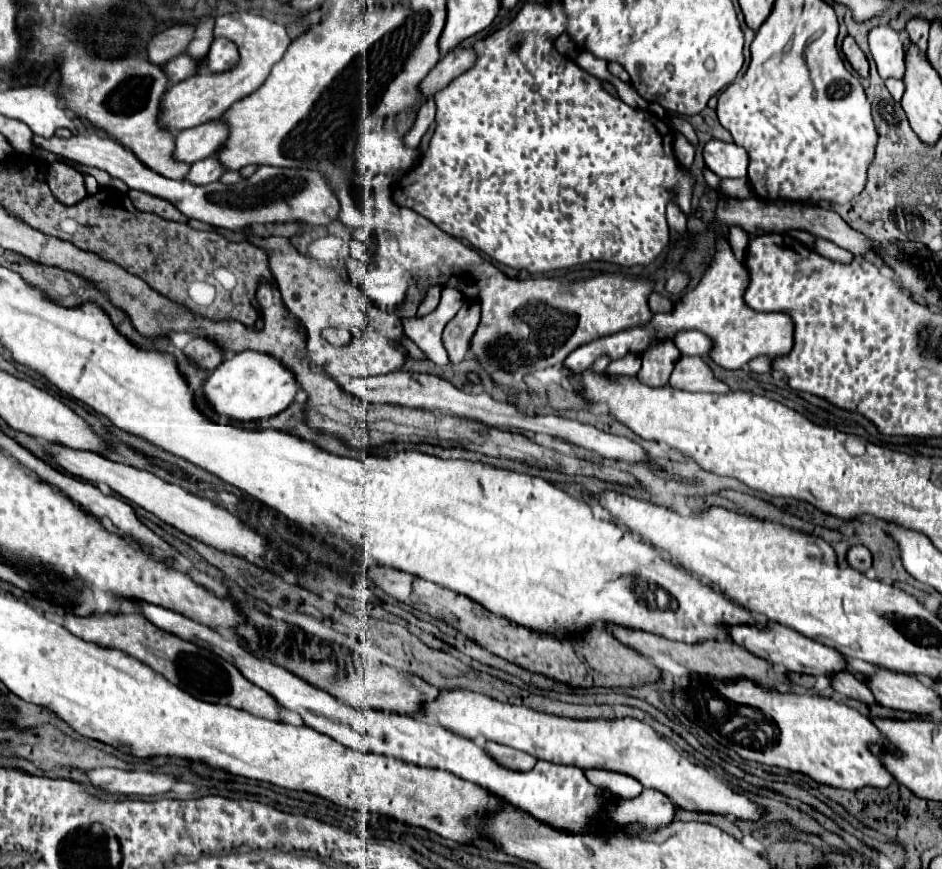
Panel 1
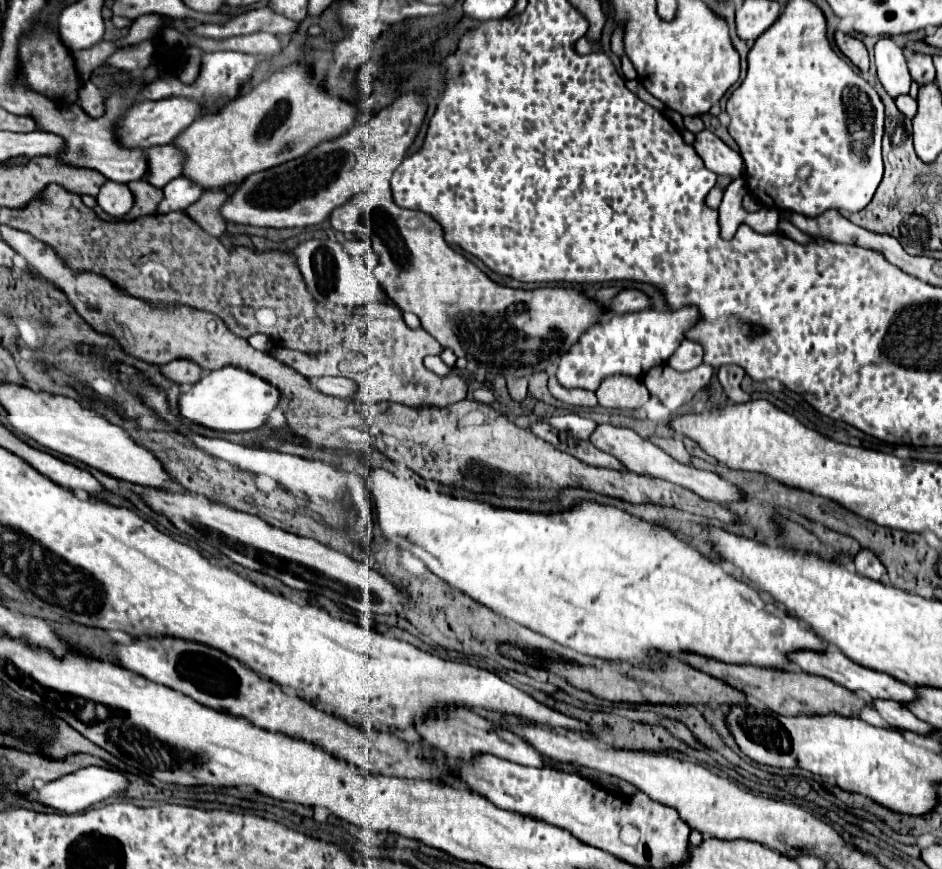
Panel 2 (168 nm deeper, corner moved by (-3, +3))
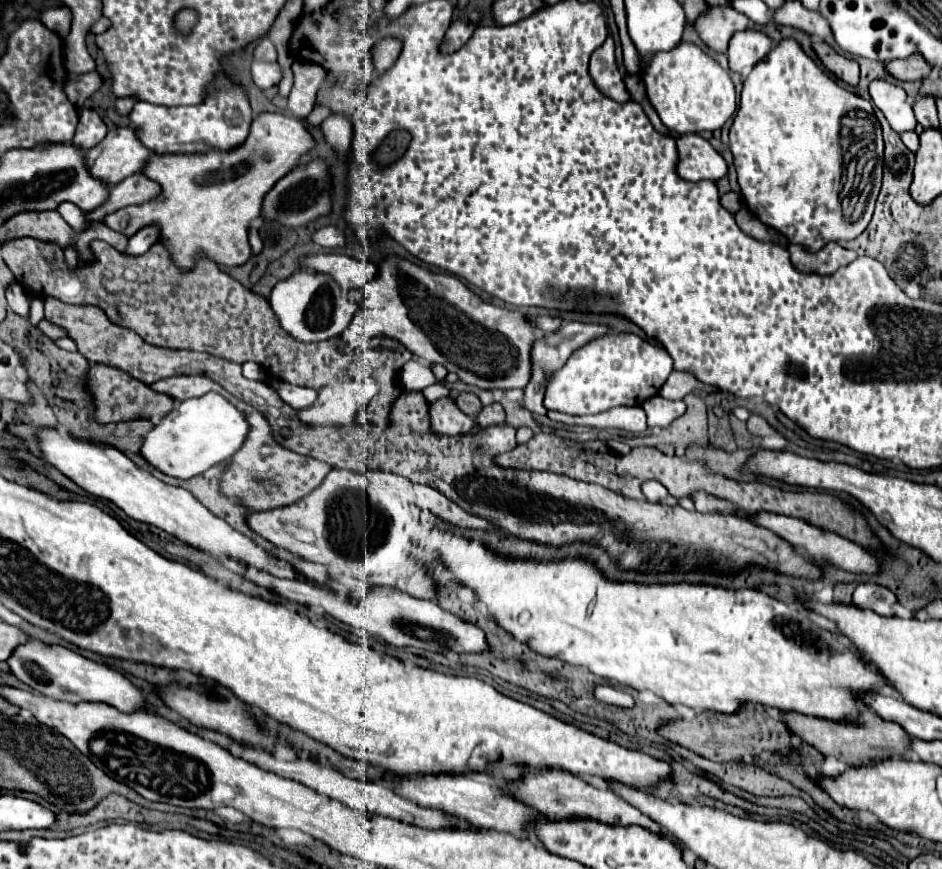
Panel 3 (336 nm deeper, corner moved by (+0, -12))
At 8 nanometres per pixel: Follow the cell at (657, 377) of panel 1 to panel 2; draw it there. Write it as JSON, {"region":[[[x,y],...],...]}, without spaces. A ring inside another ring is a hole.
{"region":[[[668,364],[652,368],[644,376],[644,384],[652,396],[656,396],[668,410],[676,412],[688,404],[696,392],[700,392],[712,378],[712,368],[702,364],[690,372],[676,372]]]}

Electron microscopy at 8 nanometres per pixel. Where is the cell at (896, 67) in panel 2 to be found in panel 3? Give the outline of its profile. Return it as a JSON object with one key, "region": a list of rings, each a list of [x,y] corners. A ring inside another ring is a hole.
{"region":[[[873,79],[869,83],[869,93],[871,93],[873,105],[883,111],[883,115],[887,117],[893,131],[903,133],[903,131],[915,129],[917,121],[915,121],[913,107],[911,107],[903,87],[895,85],[891,81],[885,81],[885,79]]]}

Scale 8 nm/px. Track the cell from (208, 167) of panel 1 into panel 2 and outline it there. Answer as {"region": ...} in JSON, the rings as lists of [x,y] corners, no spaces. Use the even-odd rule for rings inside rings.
{"region":[[[178,176],[168,186],[164,186],[164,198],[158,204],[156,214],[168,214],[176,210],[186,210],[202,196],[202,188],[192,184],[188,178]]]}

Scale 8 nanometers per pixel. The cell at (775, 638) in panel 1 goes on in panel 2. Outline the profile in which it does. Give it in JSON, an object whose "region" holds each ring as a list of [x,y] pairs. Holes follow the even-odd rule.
{"region":[[[826,650],[826,652],[792,652],[790,654],[790,660],[800,666],[806,674],[816,674],[816,676],[824,676],[836,684],[842,684],[846,688],[852,688],[854,692],[866,692],[872,700],[896,700],[900,704],[910,704],[914,700],[920,698],[918,690],[904,684],[904,682],[898,682],[896,678],[892,676],[886,676],[882,672],[874,672],[870,668],[864,668],[856,662],[852,662],[848,656],[844,656],[842,652],[838,650]]]}

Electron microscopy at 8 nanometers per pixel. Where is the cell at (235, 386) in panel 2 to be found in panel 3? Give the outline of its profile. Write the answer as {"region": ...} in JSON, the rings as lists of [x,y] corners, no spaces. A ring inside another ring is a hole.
{"region":[[[207,393],[203,397],[185,399],[173,407],[155,427],[147,433],[145,443],[141,447],[141,455],[159,471],[189,479],[211,465],[231,459],[249,435],[247,415],[237,409],[229,399],[219,393]]]}

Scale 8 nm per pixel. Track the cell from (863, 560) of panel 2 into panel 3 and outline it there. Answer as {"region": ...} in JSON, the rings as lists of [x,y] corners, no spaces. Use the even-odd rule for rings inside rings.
{"region":[[[859,583],[853,593],[853,603],[861,609],[871,609],[879,615],[893,615],[891,605],[897,597],[883,585],[877,583]]]}

